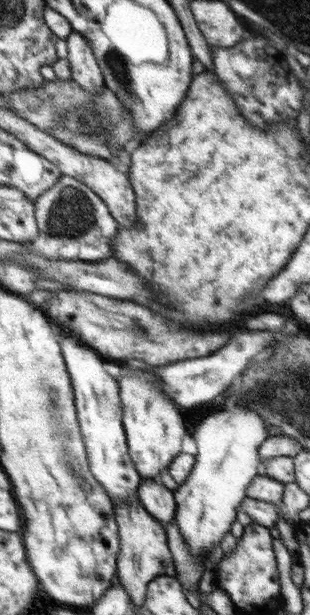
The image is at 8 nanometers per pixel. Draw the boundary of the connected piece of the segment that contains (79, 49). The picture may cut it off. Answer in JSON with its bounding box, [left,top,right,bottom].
[68,32,105,94]

